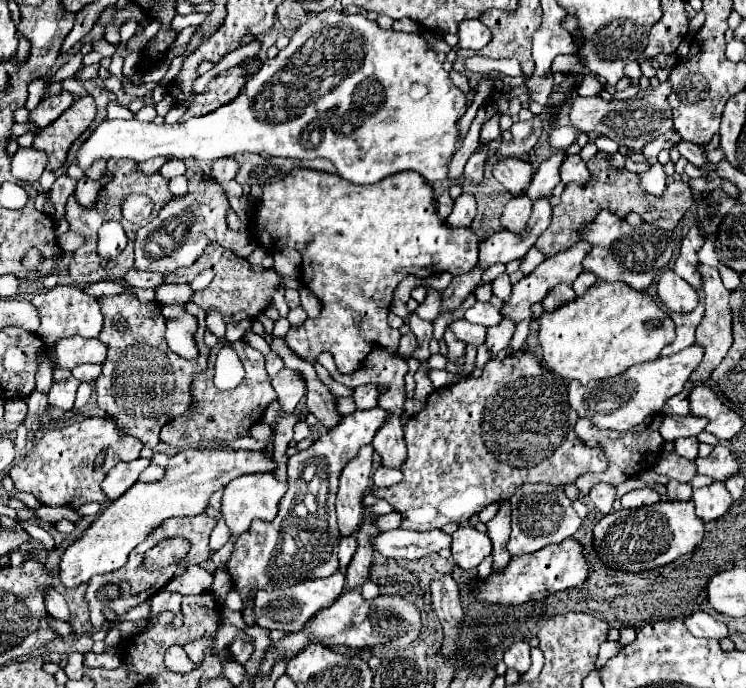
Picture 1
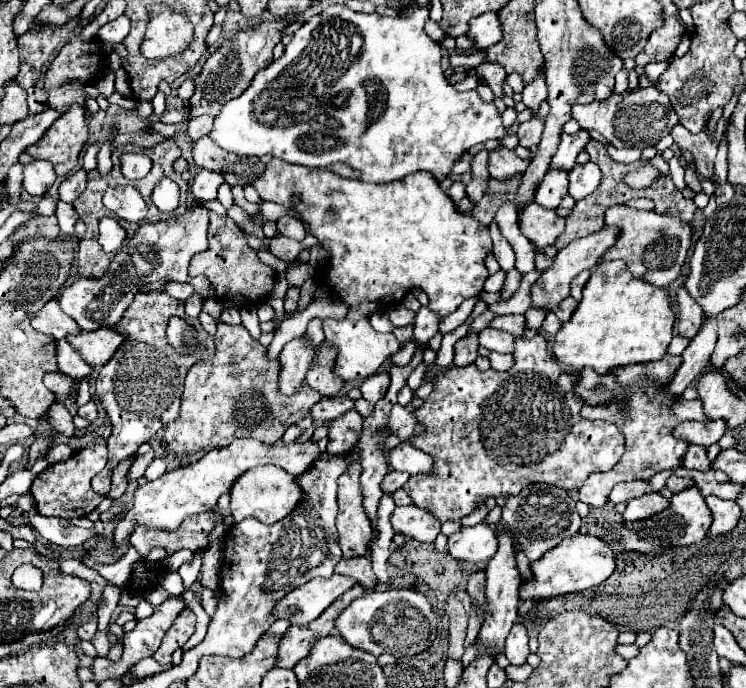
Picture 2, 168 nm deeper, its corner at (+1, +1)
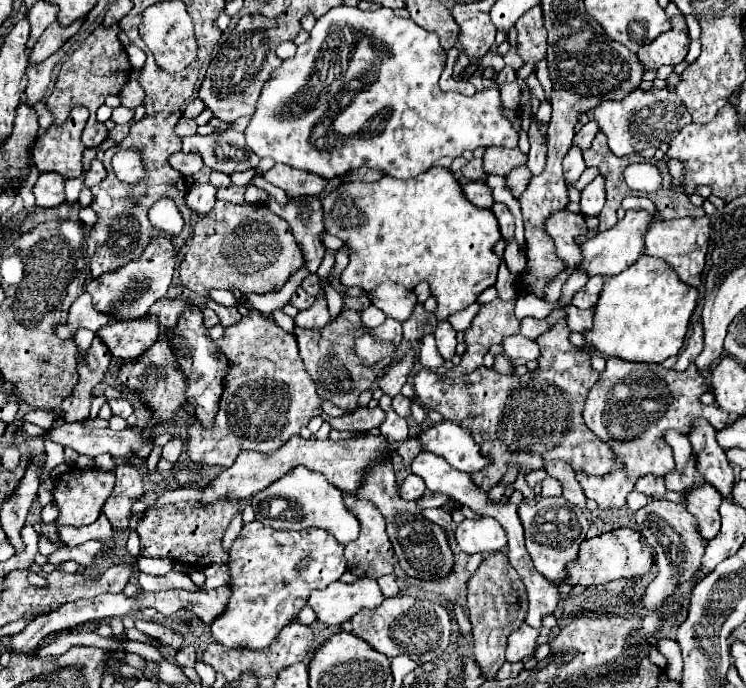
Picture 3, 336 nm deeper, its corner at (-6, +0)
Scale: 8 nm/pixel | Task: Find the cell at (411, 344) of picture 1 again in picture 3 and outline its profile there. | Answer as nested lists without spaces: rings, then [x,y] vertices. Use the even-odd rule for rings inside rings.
[[[419,303],[419,305],[415,305],[411,317],[403,323],[403,339],[407,339],[407,341],[419,341],[421,337],[433,333],[435,327],[437,327],[437,323],[439,321],[435,319],[435,315],[429,313],[429,311],[425,311],[423,305]]]

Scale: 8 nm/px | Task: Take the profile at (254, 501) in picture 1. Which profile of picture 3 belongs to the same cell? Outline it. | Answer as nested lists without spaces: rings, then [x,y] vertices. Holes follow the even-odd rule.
[[[305,467],[293,469],[293,473],[285,473],[285,477],[279,477],[273,481],[273,485],[265,487],[263,491],[255,493],[251,497],[251,507],[255,509],[257,521],[263,525],[269,525],[273,529],[307,529],[307,527],[321,527],[335,535],[337,541],[343,545],[357,539],[359,535],[359,521],[353,517],[353,513],[345,507],[341,491],[325,481],[319,473],[311,473]],[[277,499],[287,501],[285,507],[273,507]]]

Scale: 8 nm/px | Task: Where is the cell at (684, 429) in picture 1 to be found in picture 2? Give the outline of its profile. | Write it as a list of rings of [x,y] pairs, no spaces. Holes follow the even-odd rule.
[[[712,420],[708,424],[690,422],[678,428],[678,436],[686,436],[686,440],[690,440],[692,444],[702,444],[702,446],[710,446],[718,442],[726,432],[728,432],[726,420]]]

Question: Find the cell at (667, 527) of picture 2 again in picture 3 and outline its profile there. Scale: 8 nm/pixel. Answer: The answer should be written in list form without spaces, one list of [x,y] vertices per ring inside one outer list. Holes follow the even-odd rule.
[[[703,483],[699,487],[693,487],[687,495],[687,511],[697,519],[699,533],[705,541],[713,539],[719,533],[719,505],[721,505],[721,495],[713,485]]]

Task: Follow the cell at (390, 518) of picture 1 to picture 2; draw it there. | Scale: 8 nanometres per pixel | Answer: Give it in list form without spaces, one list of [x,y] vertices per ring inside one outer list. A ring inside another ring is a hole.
[[[402,506],[392,514],[392,526],[396,532],[406,534],[420,542],[434,542],[440,534],[440,520],[436,520],[430,512],[418,506]]]

